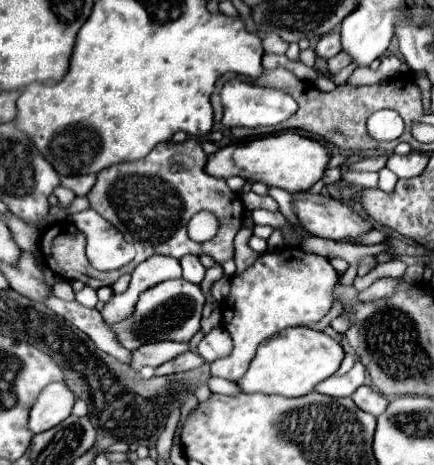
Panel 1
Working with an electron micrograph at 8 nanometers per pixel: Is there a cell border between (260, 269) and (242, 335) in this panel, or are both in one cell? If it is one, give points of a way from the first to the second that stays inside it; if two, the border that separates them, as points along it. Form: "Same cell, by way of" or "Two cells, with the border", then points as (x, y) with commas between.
Same cell, by way of (256, 302)

